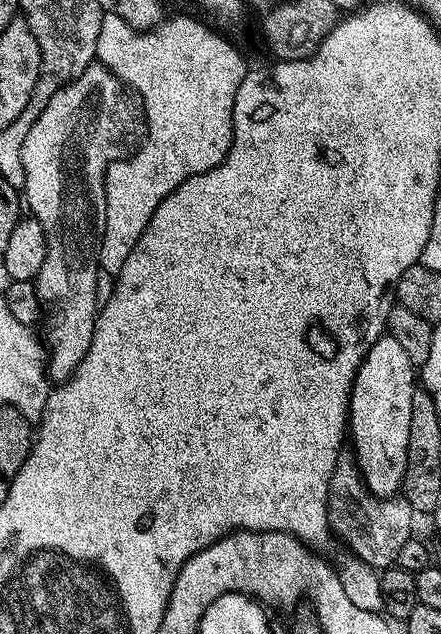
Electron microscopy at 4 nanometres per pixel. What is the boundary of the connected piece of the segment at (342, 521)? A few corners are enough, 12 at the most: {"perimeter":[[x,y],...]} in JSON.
{"perimeter":[[350,452],[328,492],[331,531],[375,568],[415,533],[401,496],[377,498]]}

